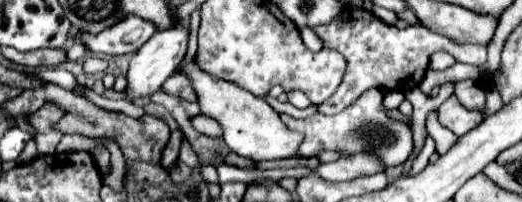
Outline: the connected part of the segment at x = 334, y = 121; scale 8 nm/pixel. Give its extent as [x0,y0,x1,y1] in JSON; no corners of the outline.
[282,88,412,166]

